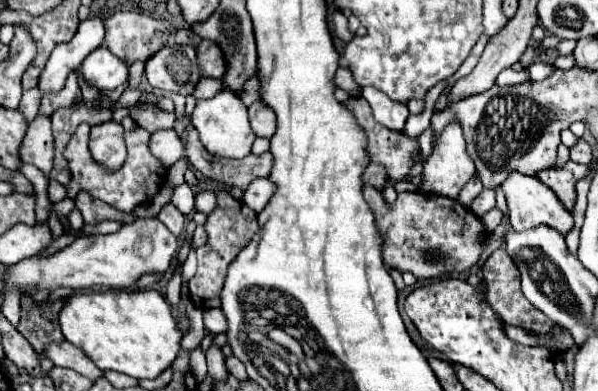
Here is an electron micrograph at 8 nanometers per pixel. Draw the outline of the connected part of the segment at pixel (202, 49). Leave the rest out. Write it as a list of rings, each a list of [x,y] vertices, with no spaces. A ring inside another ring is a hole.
[[[202,39],[196,45],[196,53],[198,53],[198,67],[202,69],[202,77],[212,77],[212,79],[222,79],[226,65],[222,59],[222,51],[214,41],[206,41]]]

